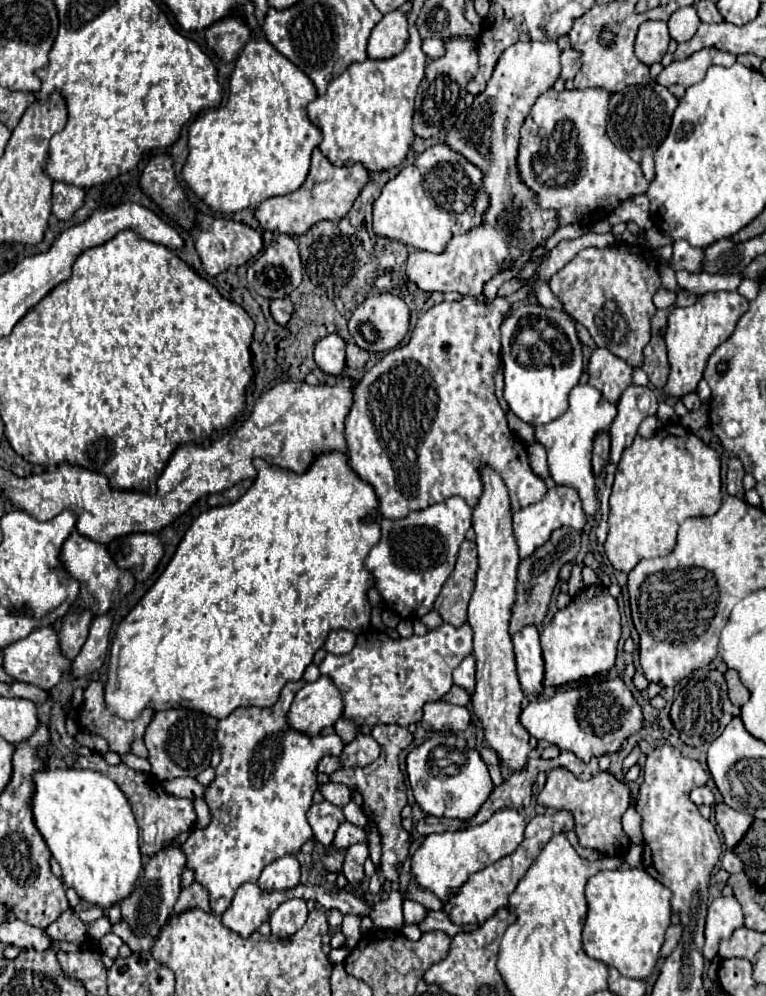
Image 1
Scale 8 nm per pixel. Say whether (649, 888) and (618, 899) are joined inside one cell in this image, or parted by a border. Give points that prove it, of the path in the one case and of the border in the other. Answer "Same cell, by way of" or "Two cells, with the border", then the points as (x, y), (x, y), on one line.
Same cell, by way of (643, 887)

